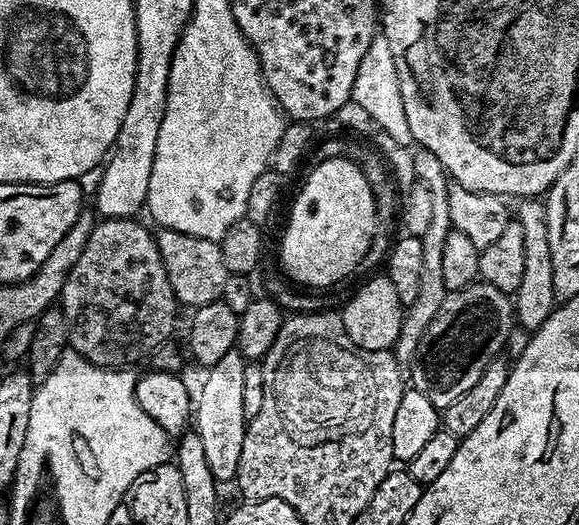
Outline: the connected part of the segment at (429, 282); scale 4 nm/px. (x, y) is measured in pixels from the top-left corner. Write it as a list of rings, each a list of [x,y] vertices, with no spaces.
[[[424,148],[414,153],[414,167],[417,180],[429,189],[432,195],[432,225],[422,236],[424,247],[424,267],[420,270],[420,291],[416,291],[416,299],[411,305],[405,306],[400,335],[392,346],[392,352],[399,365],[406,367],[414,360],[414,352],[424,339],[424,331],[428,331],[428,323],[436,319],[436,311],[440,311],[440,303],[444,303],[447,291],[444,287],[444,275],[440,272],[440,259],[444,255],[444,242],[453,228],[451,215],[448,212],[448,195],[450,181],[443,165],[436,155]]]

